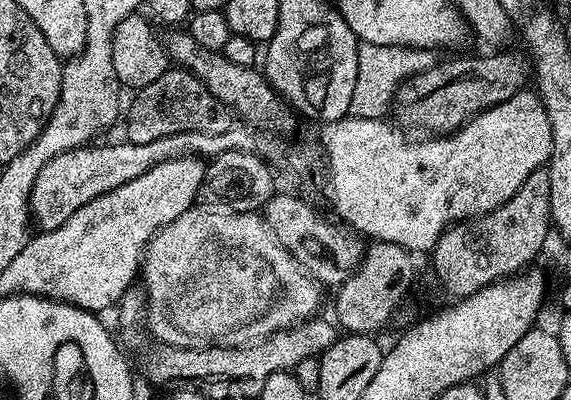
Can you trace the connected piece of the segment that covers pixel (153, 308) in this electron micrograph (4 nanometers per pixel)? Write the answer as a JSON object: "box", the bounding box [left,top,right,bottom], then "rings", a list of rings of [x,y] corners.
{"box":[141,203,321,349],"rings":[[[196,203],[181,215],[177,215],[177,219],[173,219],[173,223],[169,223],[164,229],[158,229],[155,236],[147,244],[147,248],[143,250],[141,289],[145,294],[145,325],[151,328],[156,337],[154,340],[182,349],[214,349],[216,347],[238,349],[247,347],[254,342],[263,340],[264,337],[272,337],[275,333],[280,333],[282,329],[292,329],[293,326],[300,325],[302,321],[310,321],[320,312],[319,292],[321,292],[321,286],[319,282],[303,270],[301,263],[297,263],[293,254],[285,251],[285,247],[281,247],[277,235],[273,235],[273,231],[267,226],[262,216],[255,211],[231,209],[227,205]]]}

